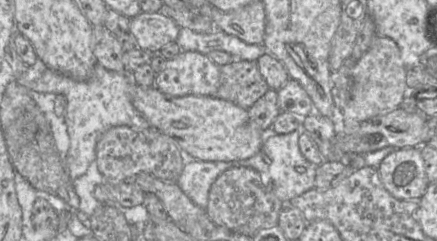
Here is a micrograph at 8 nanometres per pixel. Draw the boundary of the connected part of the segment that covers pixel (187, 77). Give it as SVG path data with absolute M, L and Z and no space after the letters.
M181 51L167 60L155 81L158 90L173 97L215 96L219 84L220 67L197 51Z

